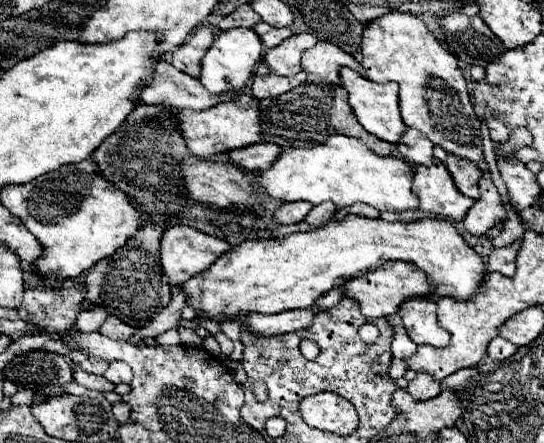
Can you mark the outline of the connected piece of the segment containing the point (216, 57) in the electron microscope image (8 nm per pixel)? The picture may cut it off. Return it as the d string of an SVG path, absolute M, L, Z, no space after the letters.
M237 27L237 29L223 31L215 37L211 49L203 57L199 81L215 95L221 95L227 91L239 91L251 77L255 63L261 59L261 53L263 53L263 41L255 35L253 29Z

